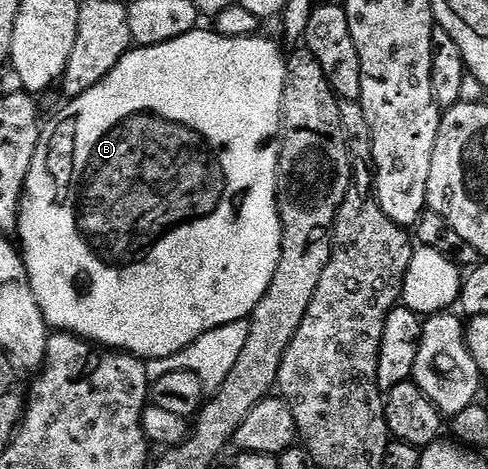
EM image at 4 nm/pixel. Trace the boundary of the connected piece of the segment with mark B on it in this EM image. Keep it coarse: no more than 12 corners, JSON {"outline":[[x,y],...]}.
{"outline":[[135,46],[41,128],[47,324],[143,361],[282,252],[284,51]]}

